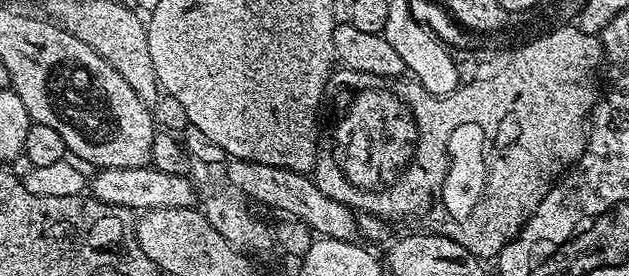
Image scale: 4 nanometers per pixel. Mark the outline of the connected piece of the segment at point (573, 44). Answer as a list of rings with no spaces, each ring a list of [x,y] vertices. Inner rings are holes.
[[[576,26],[570,28],[554,28],[547,36],[538,36],[530,40],[506,65],[499,67],[487,80],[477,80],[471,84],[462,84],[452,94],[437,96],[424,90],[416,82],[405,82],[402,86],[391,88],[371,88],[366,86],[360,98],[352,102],[352,110],[344,112],[337,128],[330,132],[330,137],[321,141],[318,150],[318,160],[314,164],[312,179],[314,184],[328,198],[335,202],[342,202],[344,206],[353,208],[355,213],[368,216],[381,216],[387,222],[394,220],[414,220],[418,217],[423,229],[429,230],[433,235],[452,238],[452,242],[460,242],[464,250],[479,258],[497,258],[508,246],[510,240],[518,237],[518,231],[526,225],[536,214],[540,202],[550,193],[555,183],[577,164],[578,159],[586,149],[586,137],[590,114],[600,99],[600,80],[598,84],[598,67],[604,64],[601,39],[592,34],[584,34]]]

